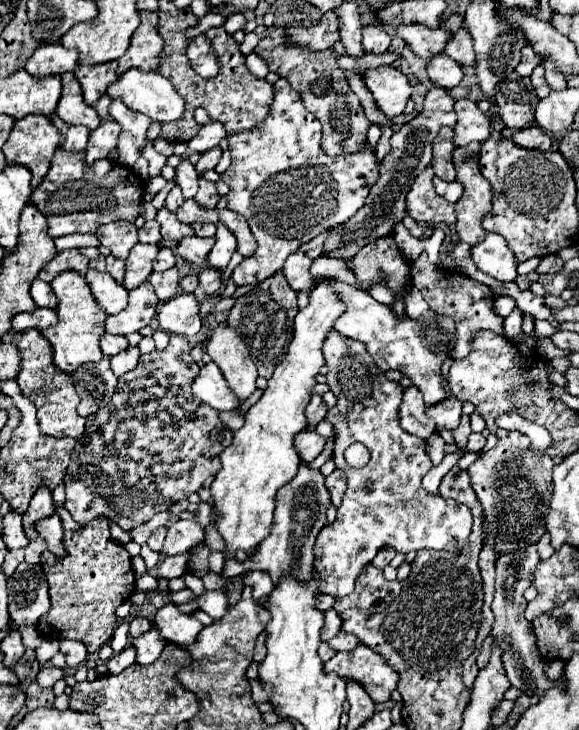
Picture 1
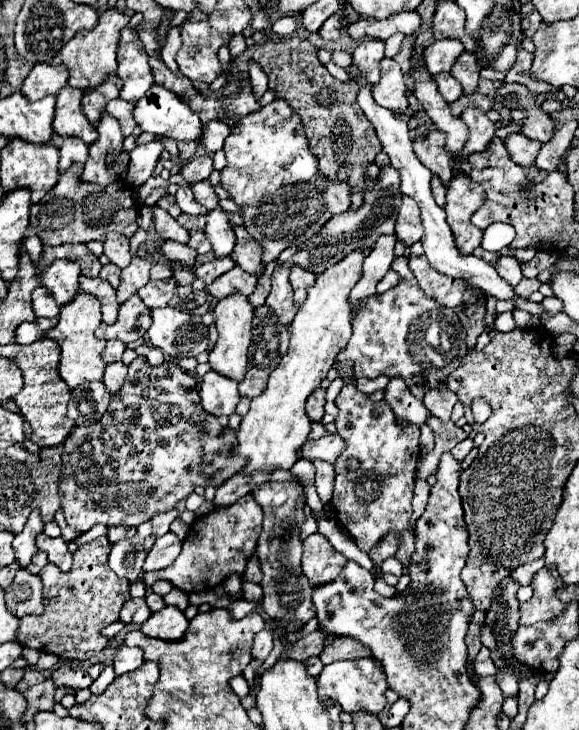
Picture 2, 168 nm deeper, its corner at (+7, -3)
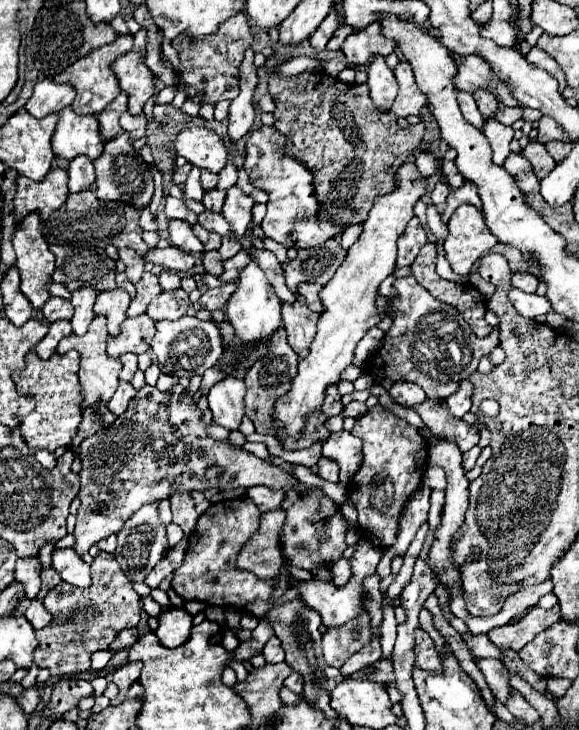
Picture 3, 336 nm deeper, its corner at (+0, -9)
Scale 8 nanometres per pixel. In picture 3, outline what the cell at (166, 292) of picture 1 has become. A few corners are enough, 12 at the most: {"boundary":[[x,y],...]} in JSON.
{"boundary":[[183,289],[163,291],[149,303],[153,321],[175,321],[191,307]]}

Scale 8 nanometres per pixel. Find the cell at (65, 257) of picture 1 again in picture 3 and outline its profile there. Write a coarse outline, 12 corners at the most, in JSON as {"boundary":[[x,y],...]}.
{"boundary":[[95,289],[73,293],[71,323],[75,335],[87,333],[93,315]]}

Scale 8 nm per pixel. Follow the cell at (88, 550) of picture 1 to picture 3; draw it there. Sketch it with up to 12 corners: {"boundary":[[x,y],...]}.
{"boundary":[[101,551],[93,585],[59,583],[53,621],[37,631],[35,665],[53,677],[91,669],[141,597]]}

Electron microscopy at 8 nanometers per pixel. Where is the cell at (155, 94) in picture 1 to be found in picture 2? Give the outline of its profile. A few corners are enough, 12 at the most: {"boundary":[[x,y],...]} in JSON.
{"boundary":[[158,83],[136,101],[136,125],[196,141],[198,115]]}

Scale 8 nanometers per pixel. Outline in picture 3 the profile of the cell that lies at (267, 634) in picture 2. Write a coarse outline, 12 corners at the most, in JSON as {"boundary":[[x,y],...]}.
{"boundary":[[275,635],[267,641],[263,655],[269,663],[285,659],[281,641]]}

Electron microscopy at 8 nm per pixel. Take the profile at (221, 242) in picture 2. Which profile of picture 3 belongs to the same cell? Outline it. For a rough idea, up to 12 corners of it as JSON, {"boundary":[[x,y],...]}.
{"boundary":[[237,185],[227,191],[223,217],[241,239],[255,201]]}

